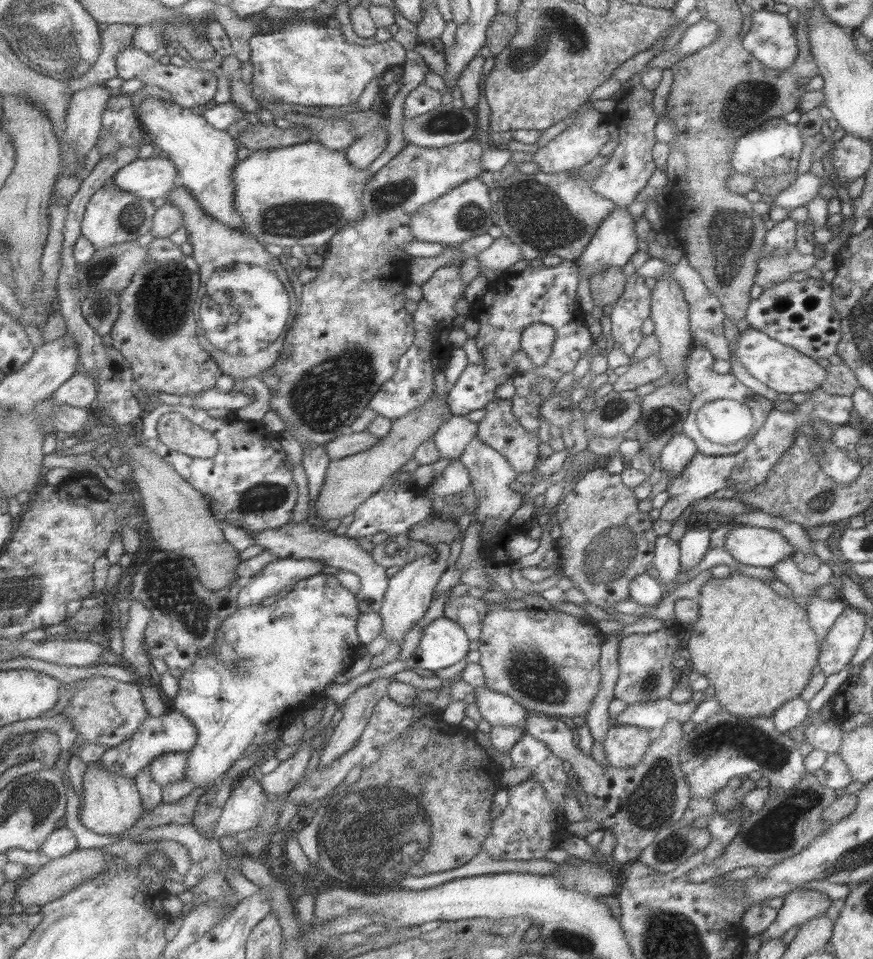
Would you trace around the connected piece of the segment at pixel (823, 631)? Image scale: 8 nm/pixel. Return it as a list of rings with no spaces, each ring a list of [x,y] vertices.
[[[818,590],[810,596],[806,612],[808,613],[810,624],[814,628],[814,632],[816,632],[816,636],[822,641],[824,636],[830,632],[830,628],[834,626],[836,617],[842,614],[848,604],[842,597],[837,596],[834,599],[824,599],[816,596],[817,593]]]

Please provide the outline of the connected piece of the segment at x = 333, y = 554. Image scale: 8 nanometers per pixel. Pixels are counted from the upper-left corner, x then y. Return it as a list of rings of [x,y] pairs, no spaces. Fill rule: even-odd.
[[[303,520],[301,523],[288,523],[279,529],[268,529],[252,533],[256,543],[268,551],[272,551],[278,558],[308,558],[324,560],[328,566],[348,570],[359,575],[362,587],[358,593],[363,612],[381,612],[384,601],[390,590],[391,578],[388,568],[382,566],[375,558],[373,551],[368,552],[360,545],[360,539],[352,538],[347,533],[338,535],[334,531],[316,530],[314,524]]]

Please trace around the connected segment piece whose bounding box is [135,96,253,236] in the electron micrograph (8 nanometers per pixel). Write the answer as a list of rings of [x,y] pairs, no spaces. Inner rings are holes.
[[[147,96],[142,105],[135,107],[144,124],[150,141],[155,142],[180,170],[178,186],[188,187],[200,200],[203,208],[217,220],[253,236],[246,228],[245,221],[237,212],[236,165],[240,163],[239,140],[226,130],[216,128],[205,115],[196,114],[193,109],[171,100]]]

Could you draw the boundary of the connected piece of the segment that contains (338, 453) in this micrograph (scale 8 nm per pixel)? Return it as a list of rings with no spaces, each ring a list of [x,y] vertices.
[[[368,430],[339,435],[334,441],[328,443],[328,454],[333,461],[338,458],[348,458],[374,448],[382,439],[384,438],[378,438]]]

